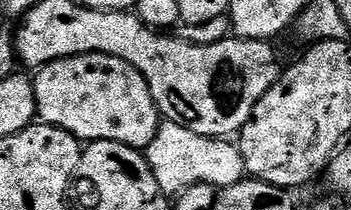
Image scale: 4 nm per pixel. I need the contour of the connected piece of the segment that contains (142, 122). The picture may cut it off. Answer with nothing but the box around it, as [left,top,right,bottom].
[32,55,163,149]

